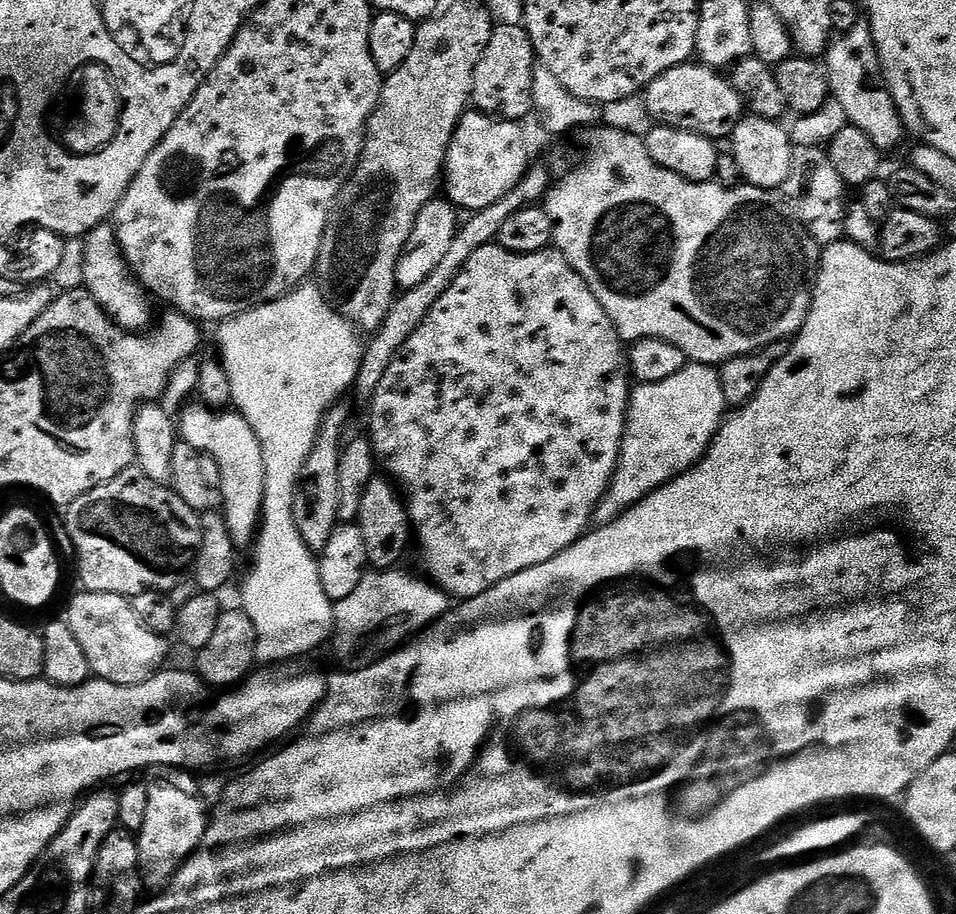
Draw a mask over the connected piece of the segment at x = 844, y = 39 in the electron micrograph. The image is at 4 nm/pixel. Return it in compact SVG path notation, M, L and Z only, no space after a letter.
M860 22L845 36L837 35L833 39L826 53L826 71L831 99L836 100L842 110L846 110L851 127L862 130L862 134L866 134L866 138L870 138L870 142L874 142L874 146L878 146L884 154L903 142L906 137L904 120L884 82L884 71L880 68L872 30L867 23Z

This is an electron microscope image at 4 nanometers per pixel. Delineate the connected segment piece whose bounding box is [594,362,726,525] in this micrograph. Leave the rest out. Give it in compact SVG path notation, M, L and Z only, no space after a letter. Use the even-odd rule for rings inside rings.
M688 362L678 374L670 374L662 382L637 383L628 397L628 422L618 466L607 494L596 507L595 523L610 523L642 498L694 467L708 451L725 419L720 373L711 364Z

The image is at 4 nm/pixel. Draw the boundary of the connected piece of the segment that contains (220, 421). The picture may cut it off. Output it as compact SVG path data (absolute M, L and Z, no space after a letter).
M193 404L187 405L180 416L178 430L181 439L184 439L203 455L212 456L218 463L220 472L220 487L218 494L222 496L222 511L227 529L230 530L230 538L236 544L237 549L244 550L255 541L256 533L262 522L264 494L265 494L265 463L262 457L261 442L254 434L250 424L246 422L240 413L230 410L213 410Z

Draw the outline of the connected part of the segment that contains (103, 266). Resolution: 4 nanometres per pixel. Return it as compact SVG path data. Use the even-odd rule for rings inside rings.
M105 222L94 226L89 230L88 235L83 237L82 243L84 246L83 287L99 302L104 313L111 316L121 328L134 333L147 329L153 319L152 312L148 309L149 297L125 262L116 231L112 229L111 223Z

